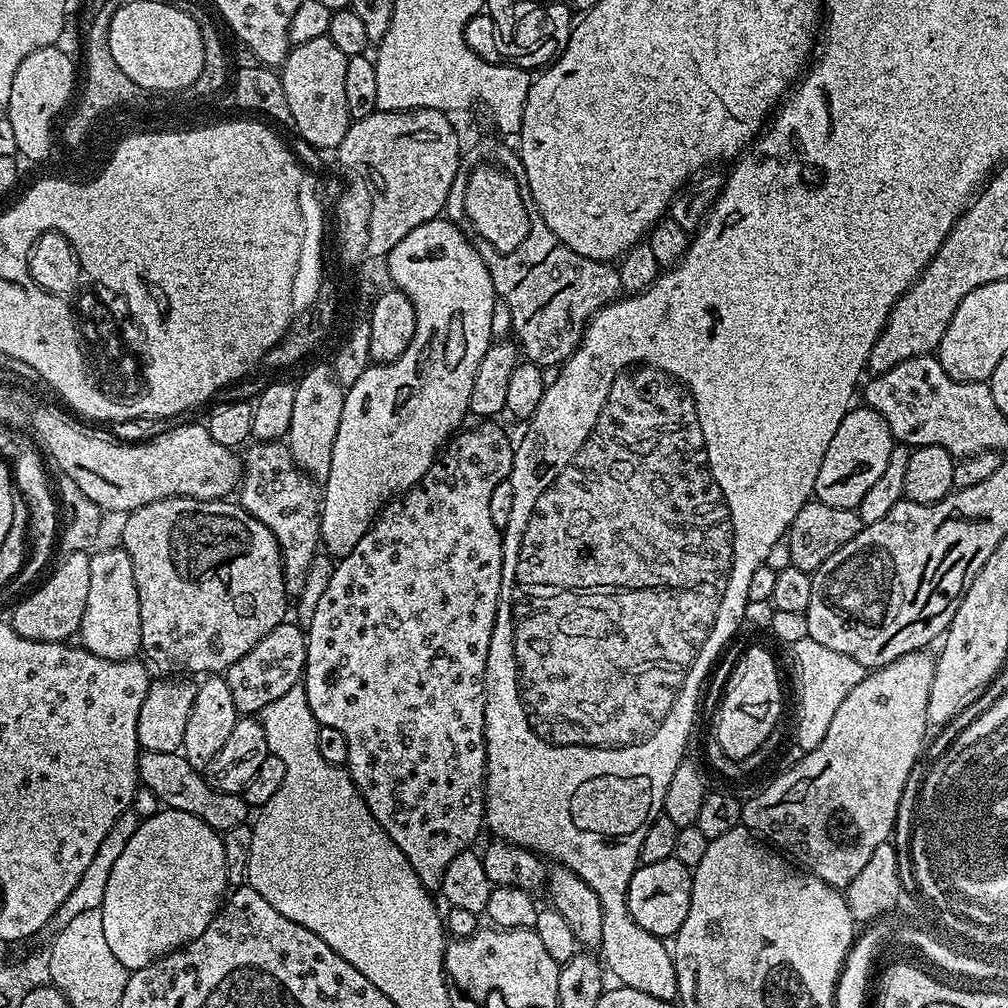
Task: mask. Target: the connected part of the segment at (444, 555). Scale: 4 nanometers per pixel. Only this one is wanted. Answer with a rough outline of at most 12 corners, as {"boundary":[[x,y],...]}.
{"boundary":[[514,440],[339,557],[302,687],[422,886],[485,827]]}

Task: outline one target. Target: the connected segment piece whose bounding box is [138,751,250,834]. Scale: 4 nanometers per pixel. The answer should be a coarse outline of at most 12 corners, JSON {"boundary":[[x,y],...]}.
{"boundary":[[141,751],[140,784],[222,834],[249,819],[179,751]]}

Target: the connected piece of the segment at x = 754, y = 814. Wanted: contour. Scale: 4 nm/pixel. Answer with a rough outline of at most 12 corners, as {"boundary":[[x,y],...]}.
{"boundary":[[935,659],[867,673],[742,804],[831,888],[889,842]]}

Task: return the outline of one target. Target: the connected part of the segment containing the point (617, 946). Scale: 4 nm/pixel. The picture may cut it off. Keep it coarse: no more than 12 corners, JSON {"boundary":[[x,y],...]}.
{"boundary":[[616,872],[598,952],[623,987],[675,1001],[673,953],[636,927]]}

